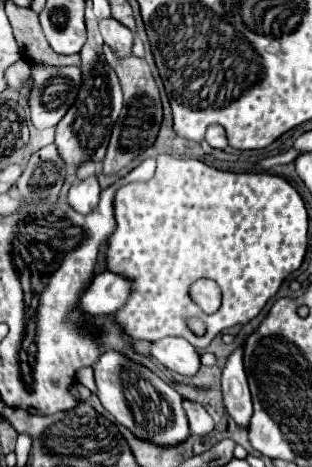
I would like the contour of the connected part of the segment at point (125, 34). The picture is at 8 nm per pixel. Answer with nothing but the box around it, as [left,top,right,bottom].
[99,17,133,57]

